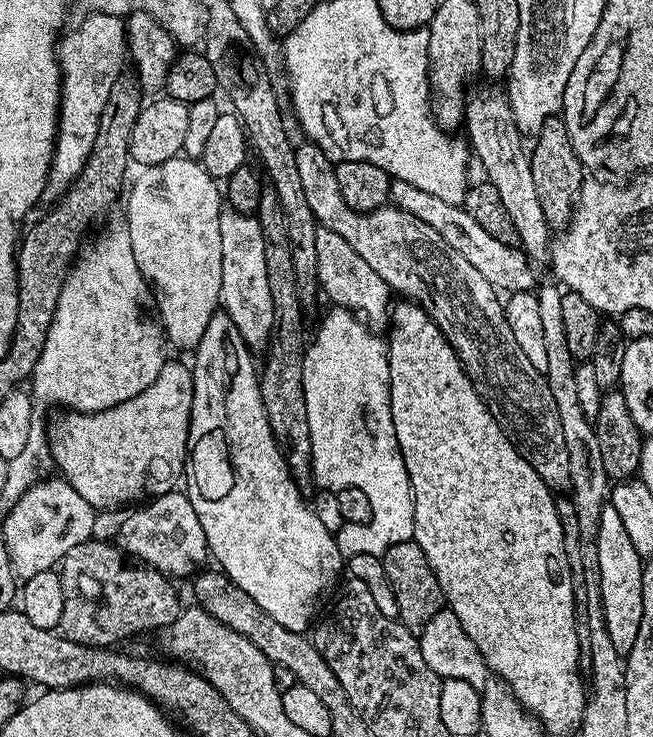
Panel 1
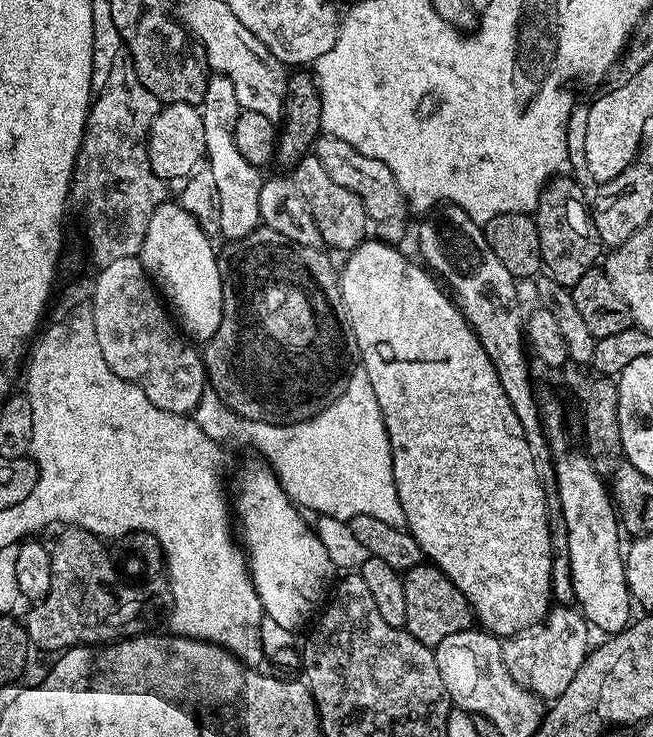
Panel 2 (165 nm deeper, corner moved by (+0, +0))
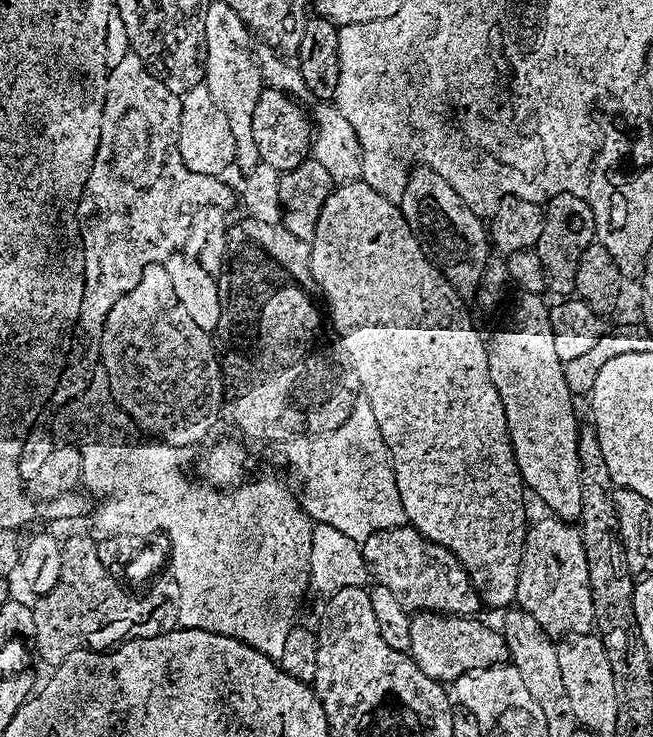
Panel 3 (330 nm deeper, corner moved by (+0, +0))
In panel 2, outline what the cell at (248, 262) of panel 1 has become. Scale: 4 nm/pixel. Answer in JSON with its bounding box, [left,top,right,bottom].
[202,75,262,241]

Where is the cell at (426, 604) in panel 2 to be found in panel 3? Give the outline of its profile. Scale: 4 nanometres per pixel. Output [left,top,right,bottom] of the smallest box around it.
[408,612,510,682]

